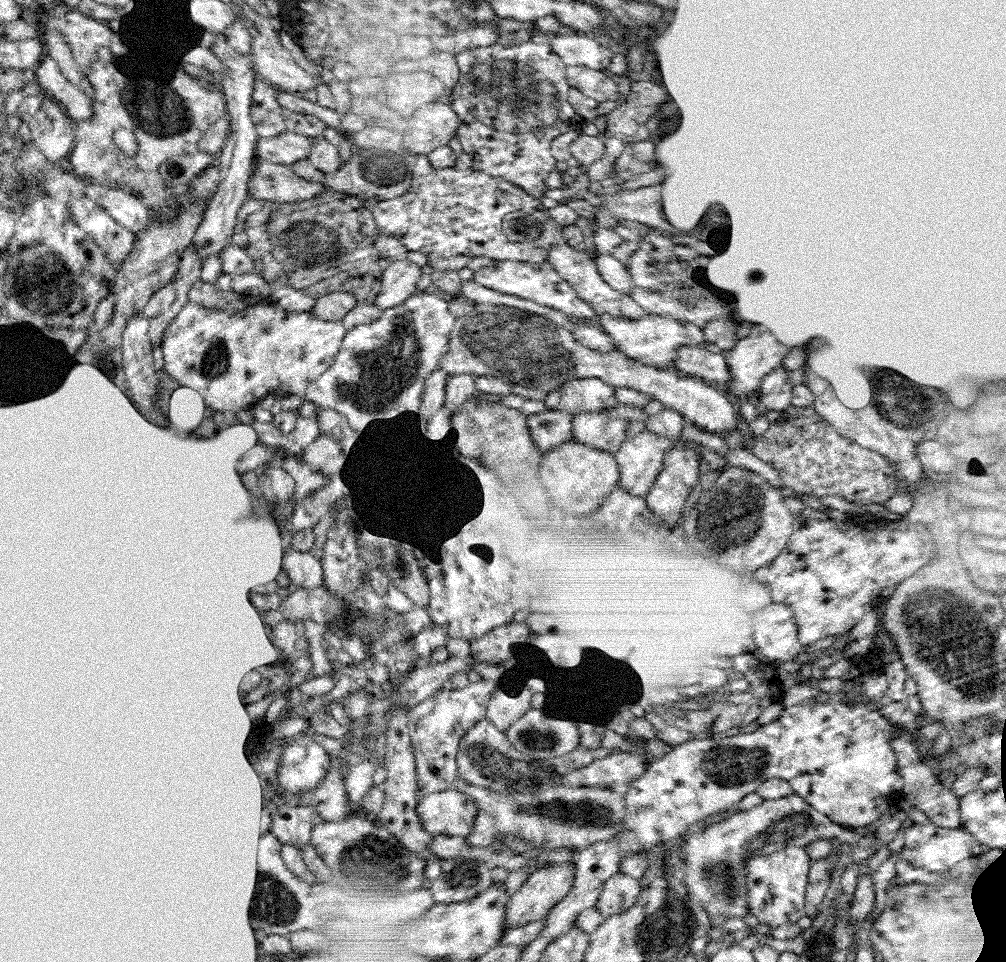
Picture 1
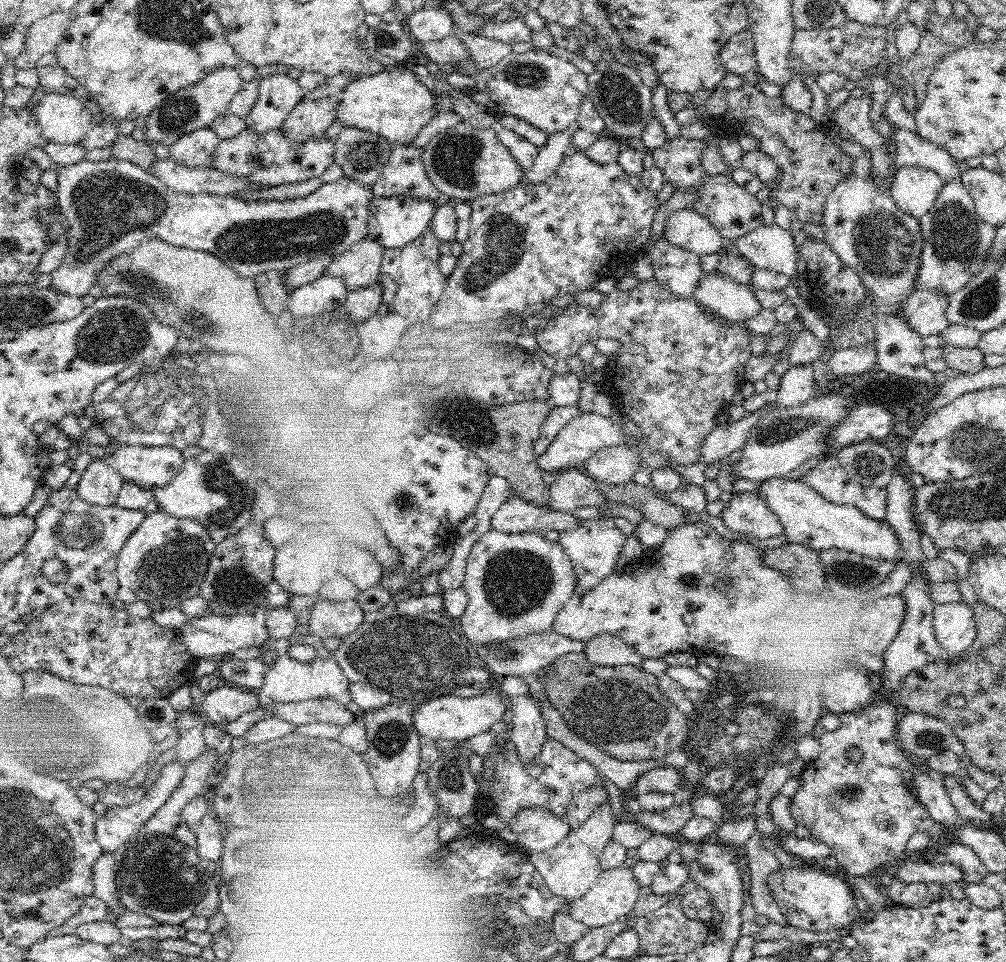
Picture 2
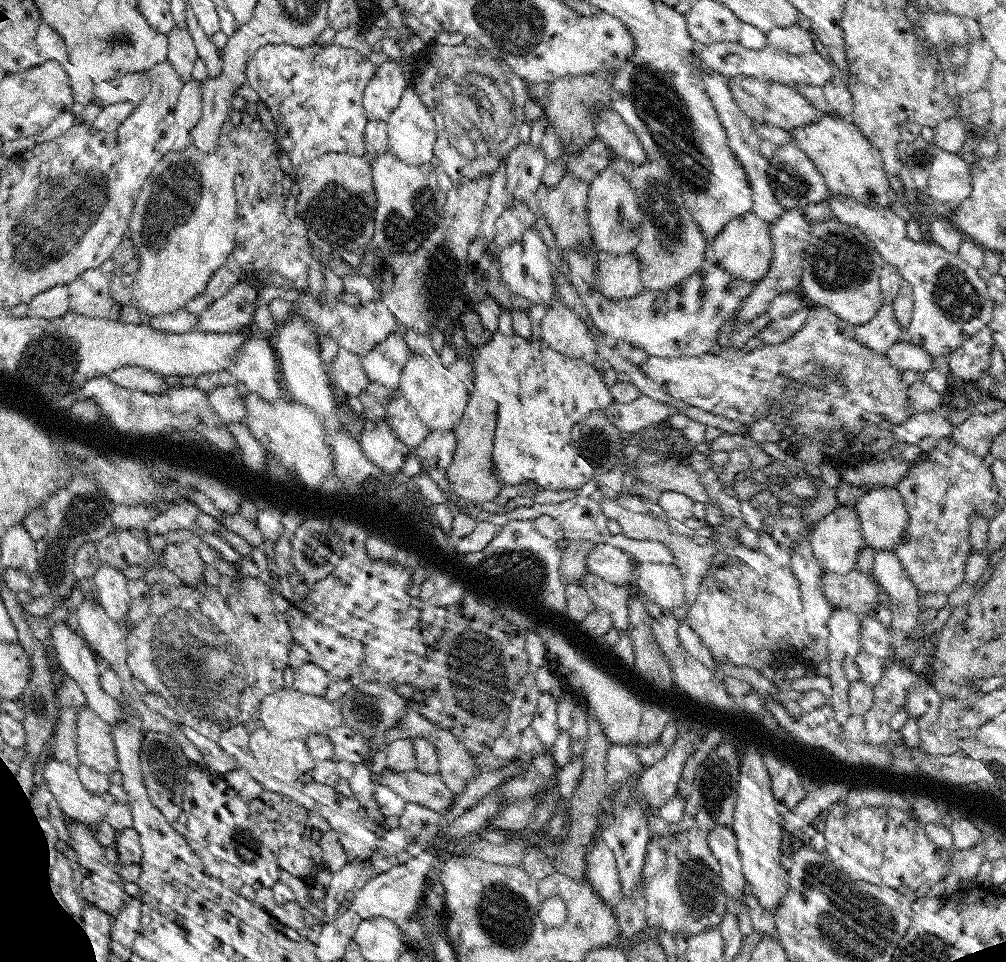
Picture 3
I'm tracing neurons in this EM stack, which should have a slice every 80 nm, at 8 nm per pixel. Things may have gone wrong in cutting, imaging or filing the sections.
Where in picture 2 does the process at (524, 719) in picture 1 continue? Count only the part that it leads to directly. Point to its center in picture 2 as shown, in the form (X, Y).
(326, 295)

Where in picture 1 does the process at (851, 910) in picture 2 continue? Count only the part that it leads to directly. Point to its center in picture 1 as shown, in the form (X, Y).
(210, 13)

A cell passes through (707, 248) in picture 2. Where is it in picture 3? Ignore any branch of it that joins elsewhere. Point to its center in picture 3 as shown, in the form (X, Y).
(882, 515)

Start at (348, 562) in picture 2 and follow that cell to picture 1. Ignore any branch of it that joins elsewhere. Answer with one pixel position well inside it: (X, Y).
(551, 427)

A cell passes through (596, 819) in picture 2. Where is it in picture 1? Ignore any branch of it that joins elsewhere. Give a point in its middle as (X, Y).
(433, 124)

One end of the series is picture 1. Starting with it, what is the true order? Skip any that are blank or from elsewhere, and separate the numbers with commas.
1, 3, 2

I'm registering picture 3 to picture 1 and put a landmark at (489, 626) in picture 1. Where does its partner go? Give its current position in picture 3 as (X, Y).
(560, 361)

